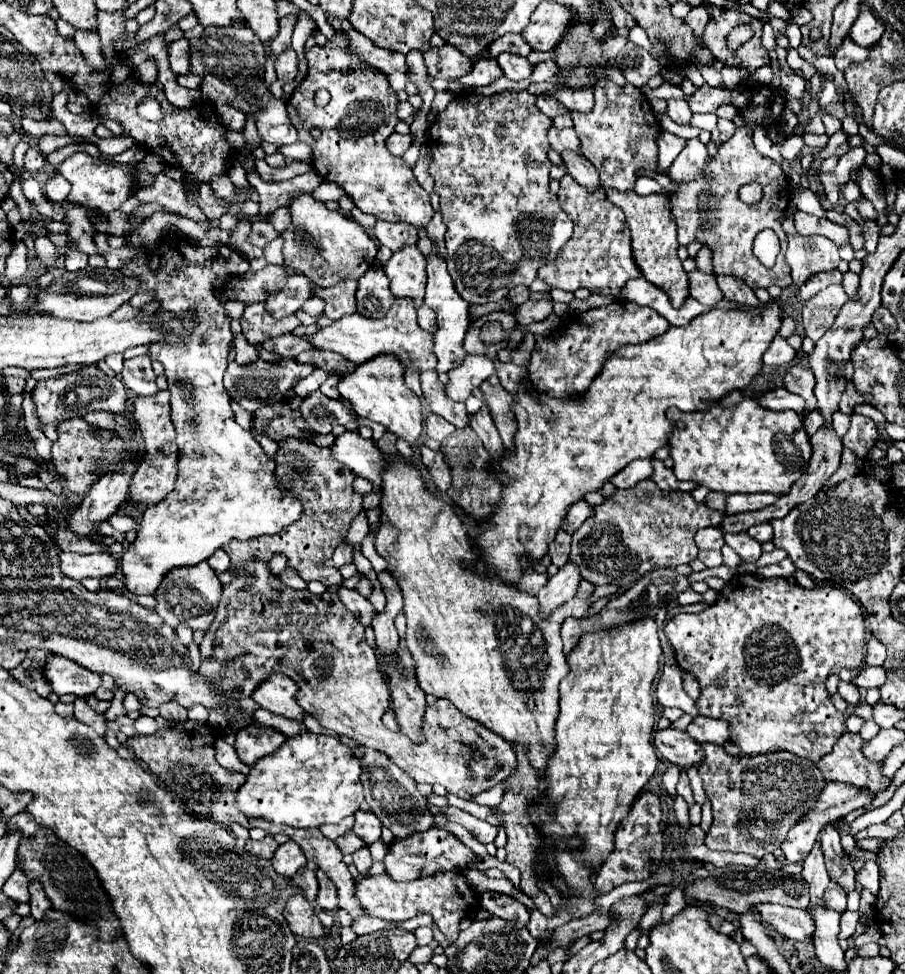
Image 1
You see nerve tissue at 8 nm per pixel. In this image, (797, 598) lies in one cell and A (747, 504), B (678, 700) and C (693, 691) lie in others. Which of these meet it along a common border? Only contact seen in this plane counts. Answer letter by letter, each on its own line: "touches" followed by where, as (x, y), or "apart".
A: apart
B: touches (697, 707)
C: touches (696, 680)

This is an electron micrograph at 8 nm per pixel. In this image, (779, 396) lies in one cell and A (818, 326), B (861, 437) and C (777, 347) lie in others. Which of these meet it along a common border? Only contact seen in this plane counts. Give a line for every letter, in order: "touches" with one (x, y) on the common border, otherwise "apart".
A: apart
B: apart
C: apart

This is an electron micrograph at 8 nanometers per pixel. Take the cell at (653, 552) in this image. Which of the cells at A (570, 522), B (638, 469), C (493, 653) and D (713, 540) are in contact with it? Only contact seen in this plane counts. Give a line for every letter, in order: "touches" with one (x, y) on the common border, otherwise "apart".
A: touches (585, 520)
B: touches (634, 485)
C: touches (610, 582)
D: touches (699, 530)

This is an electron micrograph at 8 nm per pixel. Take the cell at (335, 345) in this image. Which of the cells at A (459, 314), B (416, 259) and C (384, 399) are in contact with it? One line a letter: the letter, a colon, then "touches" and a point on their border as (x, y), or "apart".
A: touches (433, 352)
B: touches (407, 298)
C: touches (385, 354)

